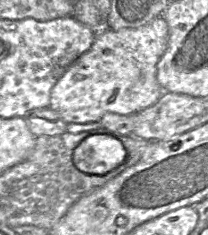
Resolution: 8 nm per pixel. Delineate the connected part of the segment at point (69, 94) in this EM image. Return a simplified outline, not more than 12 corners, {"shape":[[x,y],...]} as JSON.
{"shape":[[162,16],[99,31],[51,89],[67,124],[129,115],[164,93]]}

